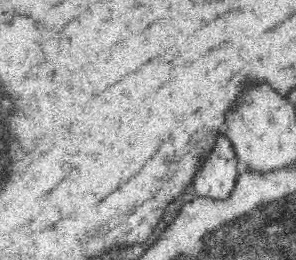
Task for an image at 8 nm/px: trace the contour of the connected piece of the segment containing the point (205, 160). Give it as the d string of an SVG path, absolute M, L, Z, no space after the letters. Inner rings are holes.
M215 133L211 147L197 159L193 187L204 196L225 197L233 189L238 165L229 139Z

